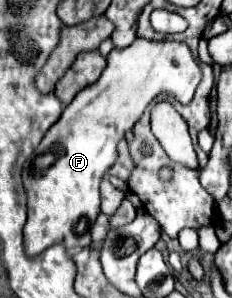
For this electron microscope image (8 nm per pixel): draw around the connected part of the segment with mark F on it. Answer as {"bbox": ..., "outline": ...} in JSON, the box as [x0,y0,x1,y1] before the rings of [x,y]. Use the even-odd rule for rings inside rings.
{"bbox":[23,38,201,256],"outline":[[[137,38],[137,40],[135,40],[131,46],[127,46],[127,48],[121,48],[121,50],[115,48],[115,50],[111,50],[109,56],[107,56],[107,68],[103,70],[101,78],[99,78],[95,84],[83,88],[83,90],[73,98],[73,102],[65,106],[61,118],[49,128],[49,132],[45,134],[45,138],[41,140],[41,144],[37,146],[33,160],[29,160],[27,166],[25,166],[23,184],[25,184],[25,188],[27,188],[27,210],[29,210],[29,218],[27,218],[27,224],[25,224],[25,228],[23,228],[25,252],[27,252],[29,256],[37,256],[37,254],[41,254],[45,248],[49,248],[49,246],[53,246],[53,244],[63,244],[63,246],[69,250],[69,254],[75,254],[75,252],[79,252],[81,248],[89,246],[89,244],[91,244],[89,228],[95,224],[95,220],[97,220],[97,216],[99,216],[99,202],[101,202],[99,186],[101,186],[103,176],[109,172],[109,168],[111,168],[111,166],[115,164],[115,160],[117,160],[117,144],[119,144],[121,140],[125,140],[125,132],[129,132],[129,130],[135,126],[135,122],[143,116],[143,110],[147,108],[147,104],[149,104],[155,96],[159,96],[161,92],[171,92],[173,96],[183,96],[183,100],[189,100],[189,102],[191,102],[193,96],[195,96],[195,90],[197,90],[199,82],[201,82],[201,66],[199,66],[199,62],[193,58],[189,46],[185,46],[183,42],[147,42],[147,40],[143,40],[143,38]],[[37,158],[39,158],[39,162],[41,162],[43,158],[51,158],[51,162],[49,162],[49,164],[45,162],[45,166],[39,166],[39,164],[37,164]]]}

